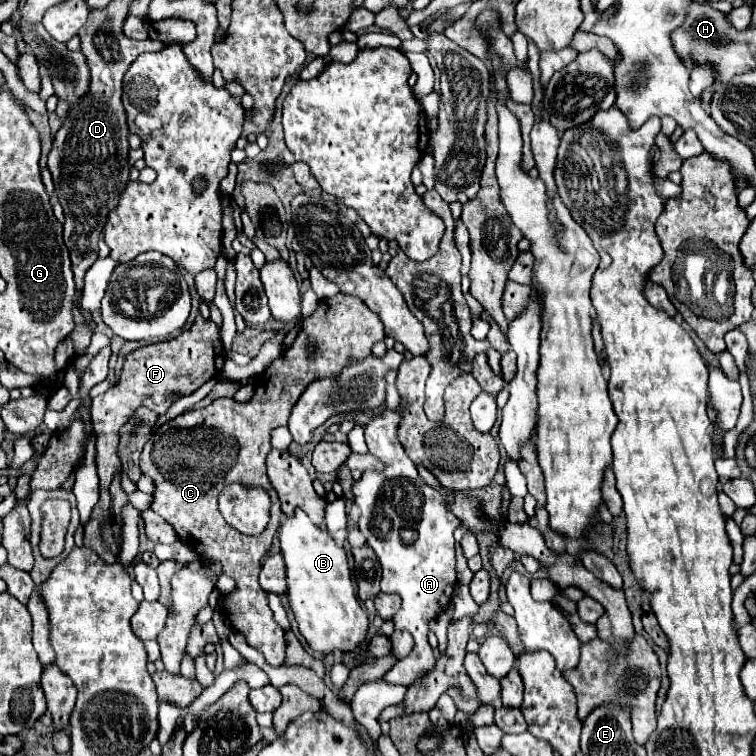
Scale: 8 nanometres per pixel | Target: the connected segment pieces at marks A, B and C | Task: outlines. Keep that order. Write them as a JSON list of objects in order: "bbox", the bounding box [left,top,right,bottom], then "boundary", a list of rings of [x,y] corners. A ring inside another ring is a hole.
[{"bbox":[351,400,459,686],"boundary":[[[403,400],[395,410],[385,408],[381,414],[369,420],[365,428],[367,448],[379,462],[383,462],[385,468],[365,470],[363,476],[353,482],[351,490],[353,500],[361,510],[359,530],[365,534],[367,544],[375,550],[381,562],[381,592],[399,594],[403,600],[401,610],[393,616],[395,630],[407,630],[415,638],[411,654],[399,660],[385,674],[387,682],[407,686],[421,676],[421,672],[435,666],[433,648],[427,642],[427,634],[429,622],[445,610],[453,596],[457,582],[453,530],[459,526],[459,522],[453,518],[453,514],[449,514],[449,510],[445,510],[445,500],[441,500],[441,494],[429,490],[429,486],[421,482],[415,464],[405,454],[397,436],[403,416],[401,408],[405,408]]]},{"bbox":[279,508,369,654],"boundary":[[[301,508],[279,526],[279,544],[287,570],[289,606],[307,644],[315,652],[329,654],[333,650],[349,652],[365,642],[369,622],[355,596],[345,550],[335,544],[327,530],[315,526]]]},{"bbox":[141,294,385,666],"boundary":[[[337,294],[333,298],[325,298],[319,302],[319,308],[309,318],[303,320],[301,334],[297,334],[293,346],[281,358],[275,360],[275,364],[273,364],[275,372],[269,374],[265,370],[259,376],[259,380],[255,384],[255,394],[251,400],[237,402],[233,398],[217,398],[207,408],[183,412],[177,418],[155,428],[151,440],[145,444],[145,448],[141,452],[141,472],[145,476],[153,478],[153,484],[155,484],[155,496],[153,496],[151,508],[175,528],[175,532],[183,544],[193,548],[203,560],[219,562],[223,568],[223,574],[227,574],[235,580],[235,590],[221,596],[219,610],[223,612],[223,616],[227,618],[231,628],[237,630],[249,646],[257,648],[265,656],[265,662],[271,666],[281,666],[285,662],[285,648],[287,648],[285,630],[275,622],[273,612],[267,602],[267,592],[259,584],[261,560],[269,552],[273,536],[281,522],[279,498],[277,498],[277,492],[271,488],[267,474],[265,474],[265,456],[271,450],[271,432],[277,426],[287,426],[291,408],[297,404],[297,400],[301,398],[301,394],[313,380],[337,376],[345,370],[345,366],[351,366],[349,362],[359,362],[361,358],[367,358],[371,354],[373,344],[383,340],[383,336],[385,334],[383,334],[381,320],[377,320],[377,316],[359,298],[349,296],[349,294]],[[309,338],[313,338],[313,342],[317,342],[317,354],[307,360],[303,348]],[[229,482],[241,482],[243,486],[249,486],[249,488],[259,486],[259,488],[267,490],[267,494],[271,496],[271,520],[269,520],[265,532],[261,532],[259,536],[247,536],[247,534],[237,532],[221,516],[219,494]]]}]

